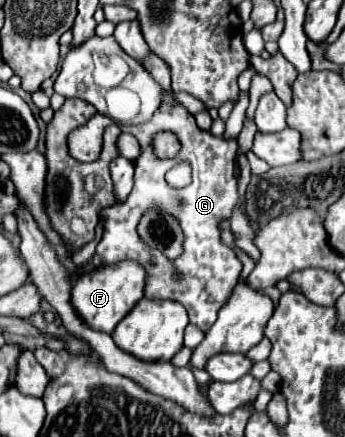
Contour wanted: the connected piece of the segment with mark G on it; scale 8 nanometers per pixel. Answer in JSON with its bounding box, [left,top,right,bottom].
[72,52,242,332]

